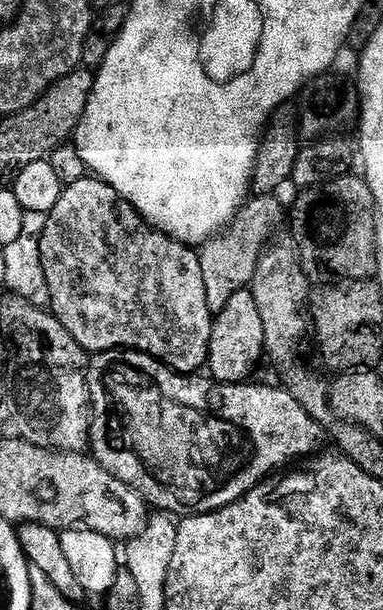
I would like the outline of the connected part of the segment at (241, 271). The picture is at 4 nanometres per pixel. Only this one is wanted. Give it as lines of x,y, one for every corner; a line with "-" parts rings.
274,193
248,197
229,229
202,247
199,263
201,276
205,276
205,300
209,300
212,315
220,314
234,294
250,287
266,242
285,226
285,206
283,210
277,198

